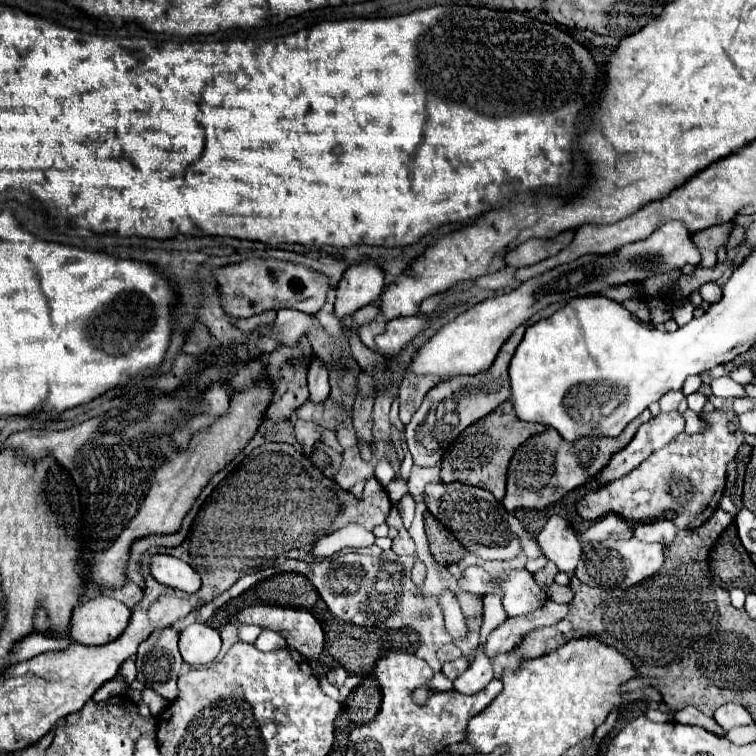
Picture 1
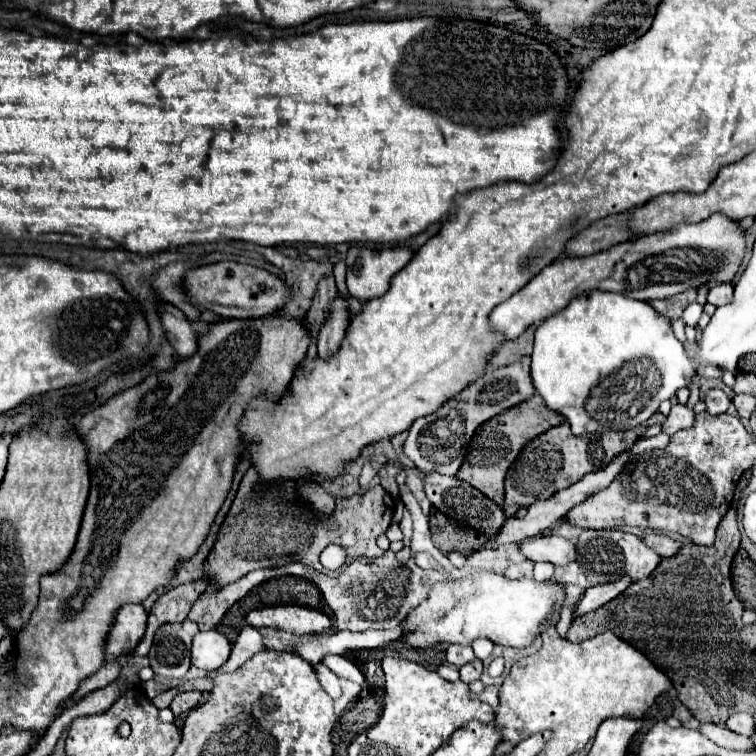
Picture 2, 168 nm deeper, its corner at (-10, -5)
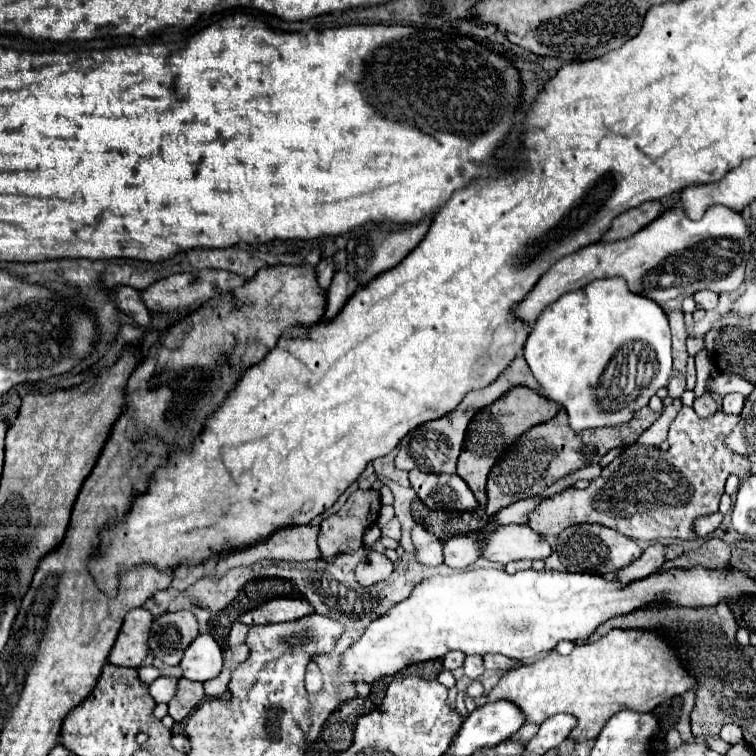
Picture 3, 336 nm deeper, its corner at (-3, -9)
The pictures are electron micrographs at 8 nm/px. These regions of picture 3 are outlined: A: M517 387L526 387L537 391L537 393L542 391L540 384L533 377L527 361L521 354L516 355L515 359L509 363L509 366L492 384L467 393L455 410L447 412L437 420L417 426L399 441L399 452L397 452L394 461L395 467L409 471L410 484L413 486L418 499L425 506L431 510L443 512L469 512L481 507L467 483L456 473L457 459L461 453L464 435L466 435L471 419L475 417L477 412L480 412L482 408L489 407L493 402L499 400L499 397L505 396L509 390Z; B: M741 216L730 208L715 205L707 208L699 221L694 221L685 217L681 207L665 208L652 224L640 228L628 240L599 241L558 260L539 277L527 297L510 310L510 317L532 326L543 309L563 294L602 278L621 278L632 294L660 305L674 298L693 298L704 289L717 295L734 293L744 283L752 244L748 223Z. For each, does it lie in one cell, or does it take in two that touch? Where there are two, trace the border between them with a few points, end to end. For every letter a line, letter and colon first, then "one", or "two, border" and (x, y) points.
A: two, border (409, 471), (413, 468), (419, 468), (424, 472), (431, 473), (455, 473)
B: one

